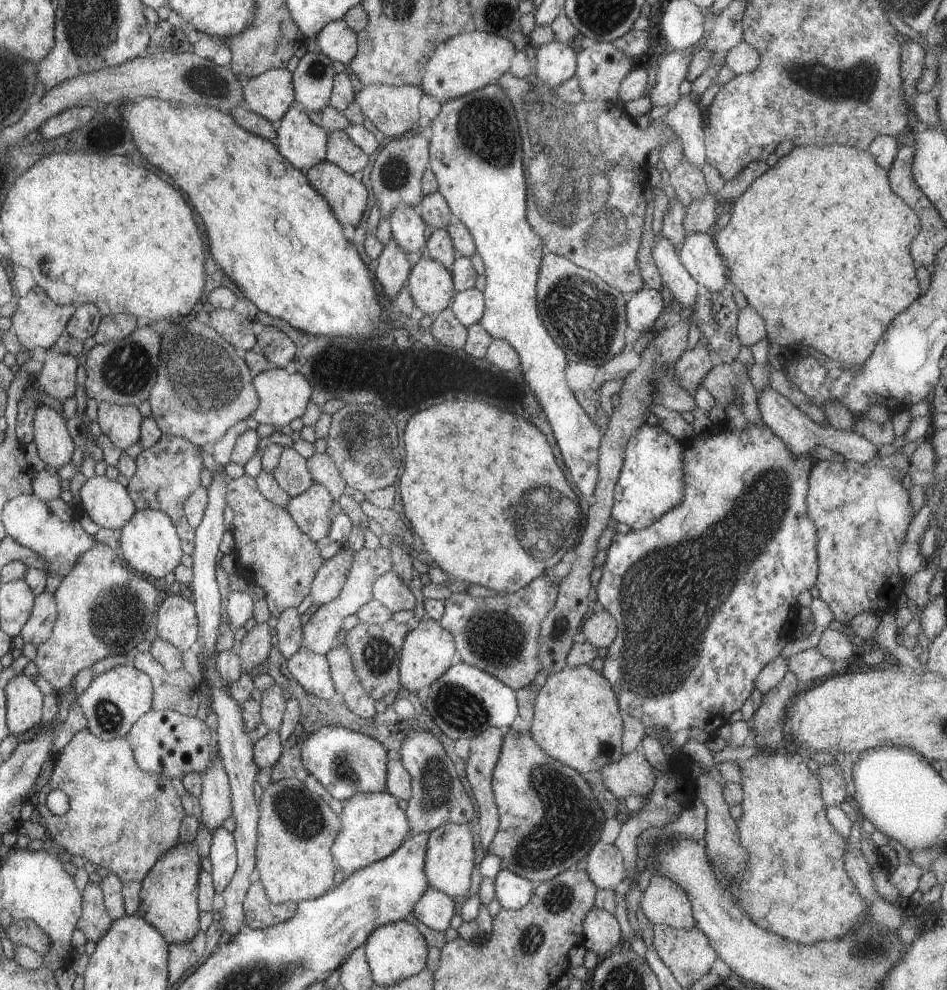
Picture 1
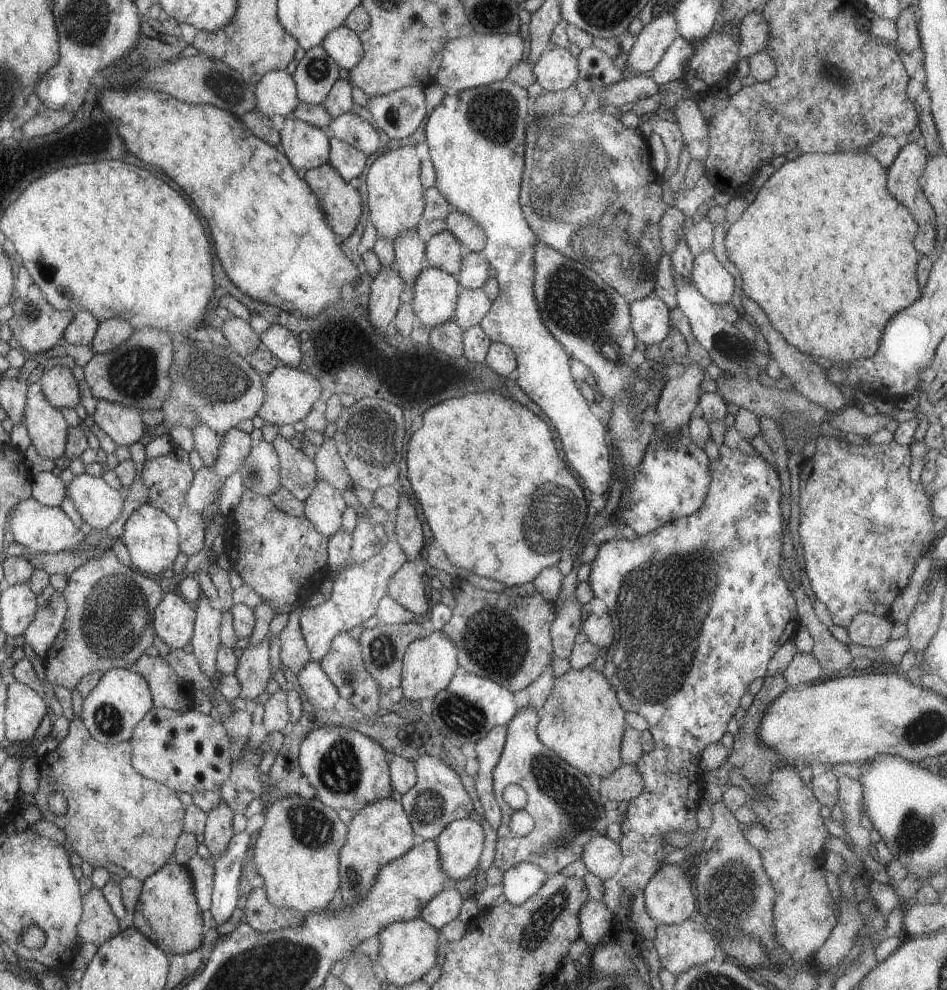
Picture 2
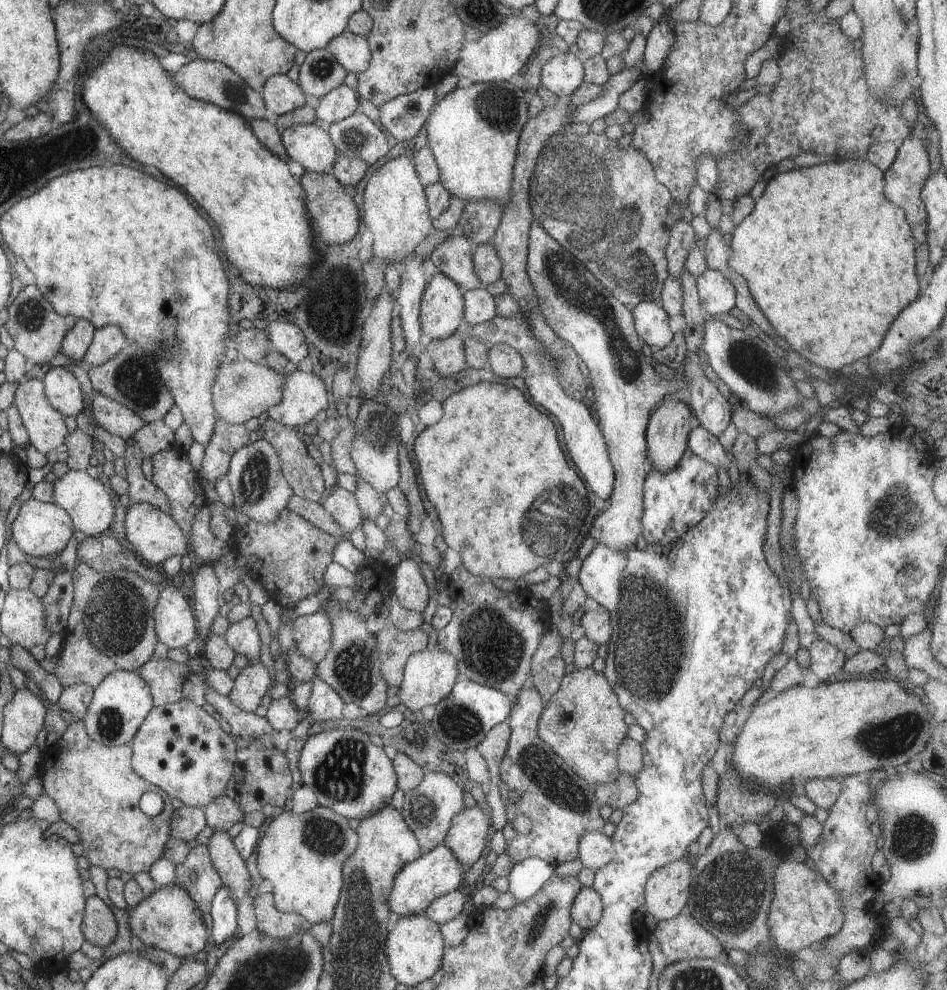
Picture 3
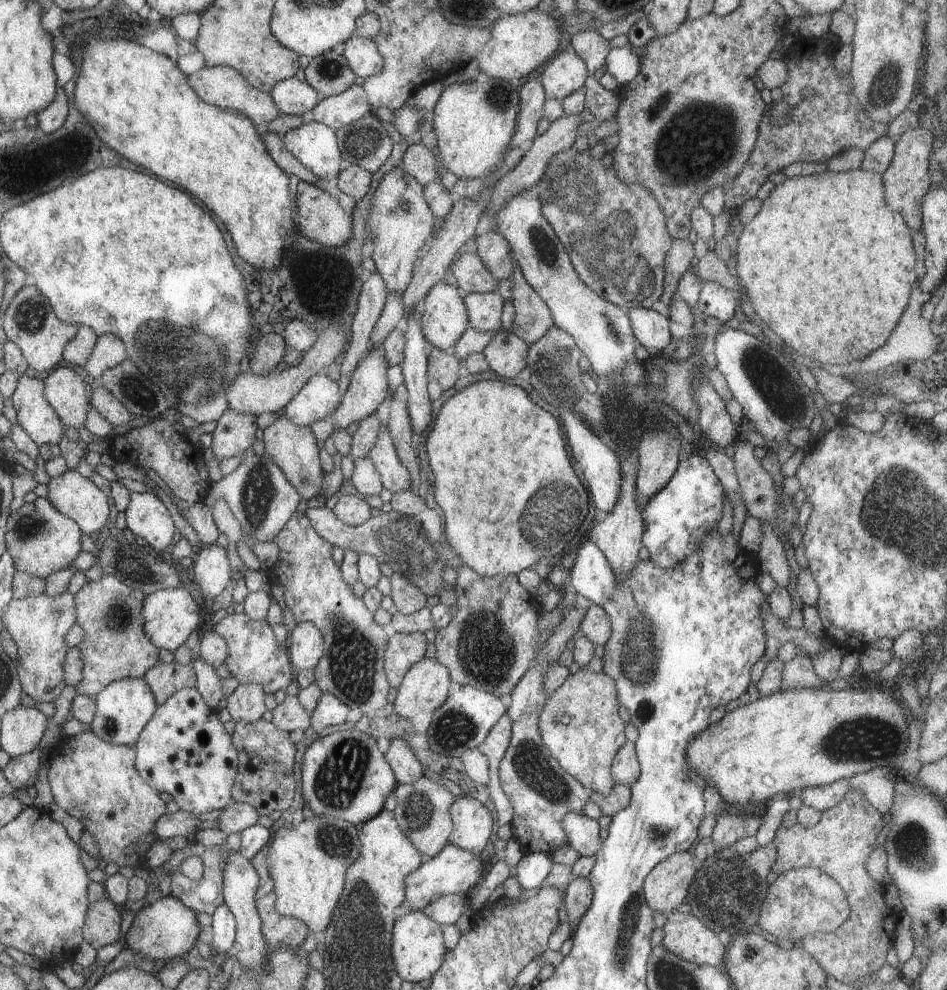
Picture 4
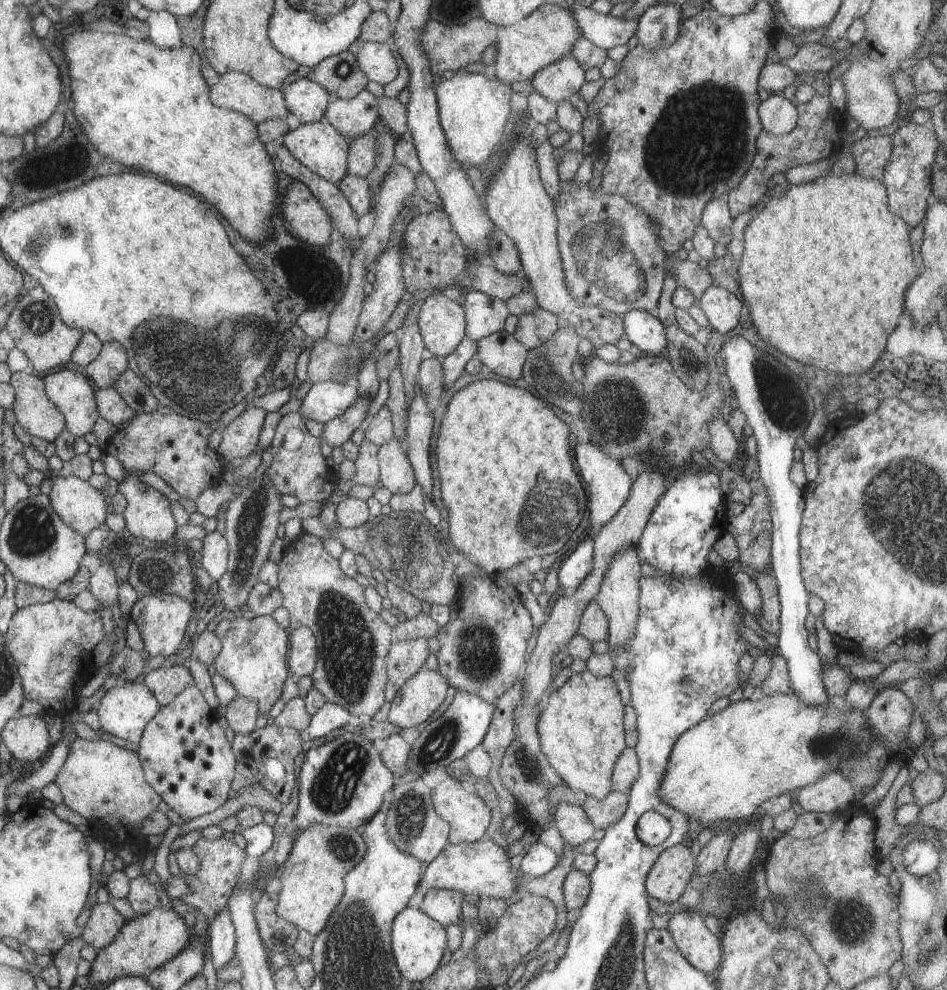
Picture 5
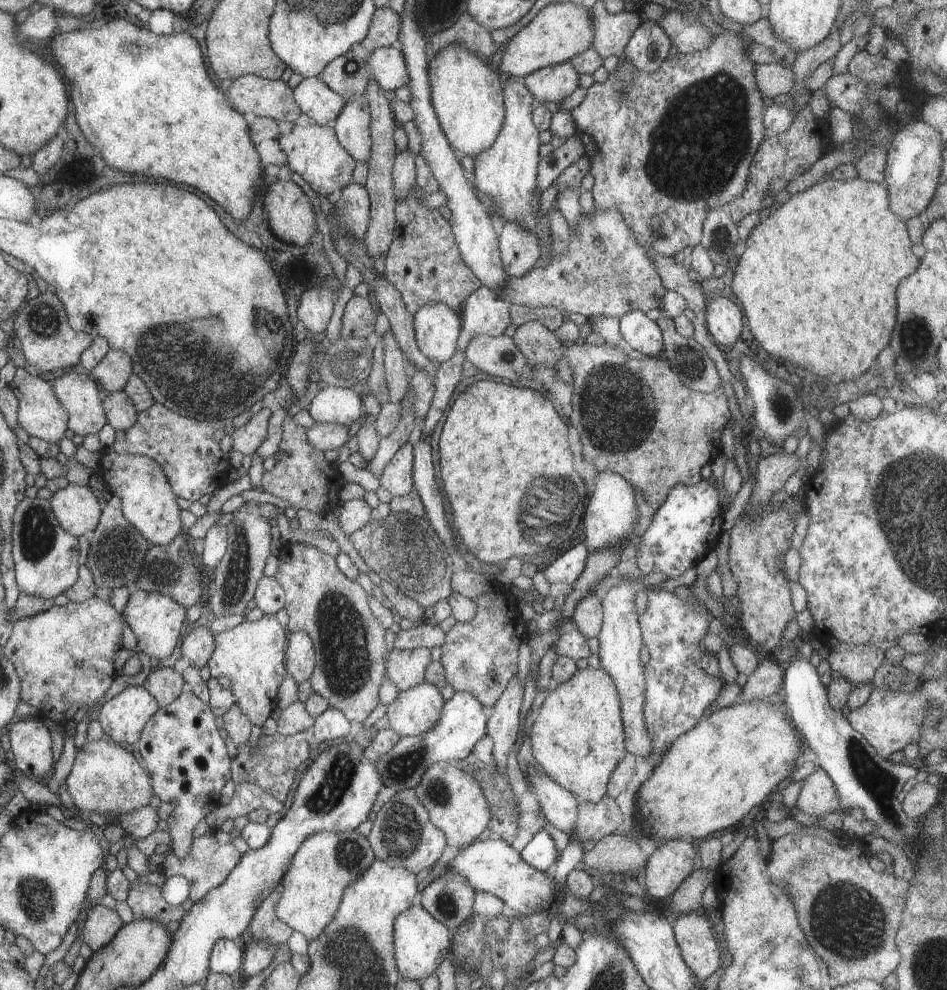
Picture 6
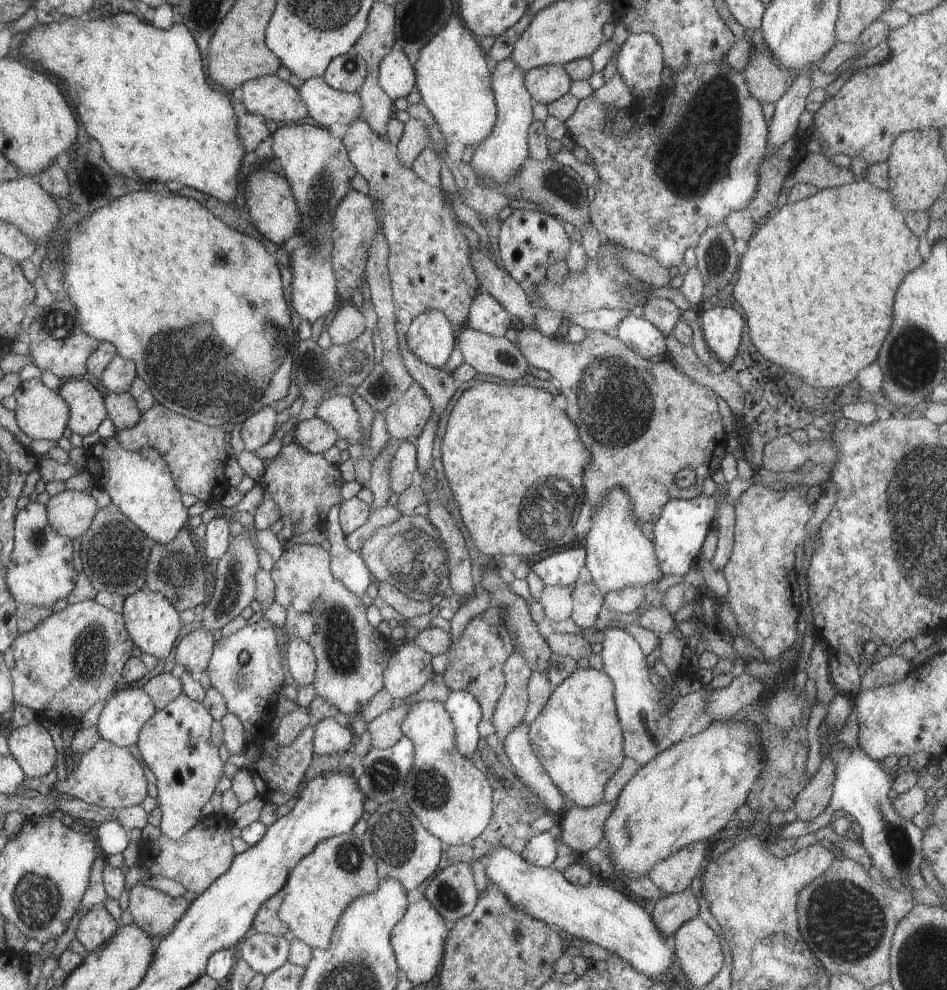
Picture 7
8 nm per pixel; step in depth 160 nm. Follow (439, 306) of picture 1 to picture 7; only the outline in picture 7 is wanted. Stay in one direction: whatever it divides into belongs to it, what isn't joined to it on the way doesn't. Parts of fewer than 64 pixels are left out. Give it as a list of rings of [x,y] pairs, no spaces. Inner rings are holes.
[[[437,310],[424,311],[412,322],[405,333],[407,346],[422,361],[437,369],[447,368],[451,354],[456,350],[457,329],[448,320],[448,317]]]

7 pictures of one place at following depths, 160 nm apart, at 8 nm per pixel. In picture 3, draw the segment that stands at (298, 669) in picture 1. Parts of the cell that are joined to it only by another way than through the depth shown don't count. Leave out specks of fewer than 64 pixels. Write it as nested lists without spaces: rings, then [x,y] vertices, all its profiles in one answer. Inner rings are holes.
[[[315,677],[309,700],[309,707],[306,712],[314,720],[336,720],[340,718],[342,708],[342,697],[328,683]]]

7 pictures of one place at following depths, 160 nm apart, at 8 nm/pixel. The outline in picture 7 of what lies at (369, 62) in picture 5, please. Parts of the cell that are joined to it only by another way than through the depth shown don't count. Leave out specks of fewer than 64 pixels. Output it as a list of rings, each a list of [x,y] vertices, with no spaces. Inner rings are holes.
[[[394,48],[382,59],[379,64],[378,82],[393,102],[408,96],[414,90],[413,64],[400,49]]]

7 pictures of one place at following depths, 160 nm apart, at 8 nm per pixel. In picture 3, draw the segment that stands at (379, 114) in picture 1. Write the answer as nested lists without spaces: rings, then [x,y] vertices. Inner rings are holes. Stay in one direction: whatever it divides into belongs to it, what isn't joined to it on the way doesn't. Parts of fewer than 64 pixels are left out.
[[[436,85],[420,87],[414,92],[397,96],[379,106],[381,113],[378,123],[396,140],[405,142],[422,130],[436,100]]]

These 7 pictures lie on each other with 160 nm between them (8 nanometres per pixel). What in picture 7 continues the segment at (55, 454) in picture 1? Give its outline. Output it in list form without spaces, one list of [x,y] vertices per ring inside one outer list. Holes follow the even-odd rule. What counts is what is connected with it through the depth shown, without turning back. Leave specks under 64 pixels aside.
[[[41,379],[21,381],[20,386],[15,390],[13,397],[16,399],[15,417],[18,426],[32,440],[58,440],[64,430],[66,422],[70,422],[70,404],[62,400],[56,392],[46,387]]]

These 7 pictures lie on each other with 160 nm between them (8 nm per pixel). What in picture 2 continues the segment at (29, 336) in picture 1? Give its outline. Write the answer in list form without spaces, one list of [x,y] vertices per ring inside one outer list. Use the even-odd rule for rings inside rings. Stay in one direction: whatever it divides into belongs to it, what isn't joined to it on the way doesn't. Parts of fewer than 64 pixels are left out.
[[[38,285],[30,286],[26,296],[19,296],[16,302],[12,303],[14,315],[8,320],[7,325],[13,334],[13,344],[22,346],[26,352],[30,354],[38,354],[38,352],[49,352],[50,348],[56,346],[56,342],[60,342],[64,330],[74,320],[75,315],[71,310],[59,311],[47,301],[47,297],[38,288]]]

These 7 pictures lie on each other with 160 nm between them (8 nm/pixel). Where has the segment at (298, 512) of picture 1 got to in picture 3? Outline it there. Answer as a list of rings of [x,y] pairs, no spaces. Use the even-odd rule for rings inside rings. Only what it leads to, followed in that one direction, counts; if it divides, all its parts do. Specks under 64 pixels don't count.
[[[336,488],[334,492],[328,489],[326,495],[320,501],[325,509],[335,518],[335,521],[342,527],[345,536],[357,528],[361,528],[363,524],[363,512],[359,507],[355,494],[349,490]]]

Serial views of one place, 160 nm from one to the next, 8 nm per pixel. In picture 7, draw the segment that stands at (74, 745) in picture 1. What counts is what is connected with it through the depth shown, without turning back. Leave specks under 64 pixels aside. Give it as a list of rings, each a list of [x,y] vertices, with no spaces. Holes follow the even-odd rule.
[[[98,739],[88,752],[79,756],[72,773],[64,781],[56,781],[52,790],[53,795],[67,794],[82,802],[111,809],[140,805],[148,794],[144,770],[140,762],[130,754],[130,749],[120,748],[104,739]]]

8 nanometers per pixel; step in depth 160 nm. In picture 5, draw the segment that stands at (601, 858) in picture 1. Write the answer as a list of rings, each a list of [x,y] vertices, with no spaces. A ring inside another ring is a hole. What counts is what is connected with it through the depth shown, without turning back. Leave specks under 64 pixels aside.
[[[562,801],[556,804],[554,811],[554,824],[564,842],[575,848],[593,838],[596,828],[580,805]]]

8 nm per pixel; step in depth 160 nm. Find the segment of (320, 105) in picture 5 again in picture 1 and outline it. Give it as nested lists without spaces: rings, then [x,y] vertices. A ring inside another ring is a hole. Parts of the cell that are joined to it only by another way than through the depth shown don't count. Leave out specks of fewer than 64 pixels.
[[[270,69],[244,82],[244,106],[267,118],[281,120],[294,102],[292,74],[288,69]]]

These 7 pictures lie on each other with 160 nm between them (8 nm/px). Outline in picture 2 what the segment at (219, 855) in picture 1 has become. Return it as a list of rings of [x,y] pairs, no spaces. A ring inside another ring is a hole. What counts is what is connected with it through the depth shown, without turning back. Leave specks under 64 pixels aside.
[[[247,831],[235,834],[226,852],[214,860],[215,892],[212,894],[211,913],[218,927],[236,910],[238,884],[242,882],[240,879],[242,864],[252,846],[252,841],[252,836]]]

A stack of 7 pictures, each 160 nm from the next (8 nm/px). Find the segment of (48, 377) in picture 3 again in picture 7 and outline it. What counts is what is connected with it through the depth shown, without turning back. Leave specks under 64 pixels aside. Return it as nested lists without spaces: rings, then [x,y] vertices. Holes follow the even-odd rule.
[[[84,377],[69,379],[60,388],[60,394],[70,404],[70,433],[85,436],[94,432],[106,418],[105,398]]]

